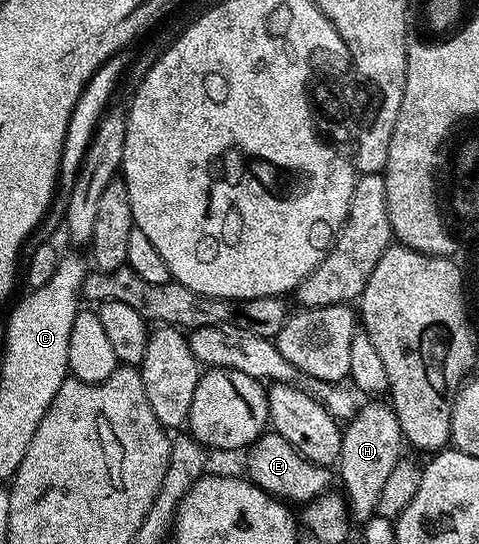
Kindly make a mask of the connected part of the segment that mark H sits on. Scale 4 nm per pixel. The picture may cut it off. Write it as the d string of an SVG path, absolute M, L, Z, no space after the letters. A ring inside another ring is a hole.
M378 398L371 399L370 404L363 403L351 420L345 421L342 428L342 445L336 465L336 472L342 475L341 491L346 503L350 505L353 521L364 524L378 511L380 494L384 494L384 484L393 468L403 459L404 437L400 422L393 407Z

